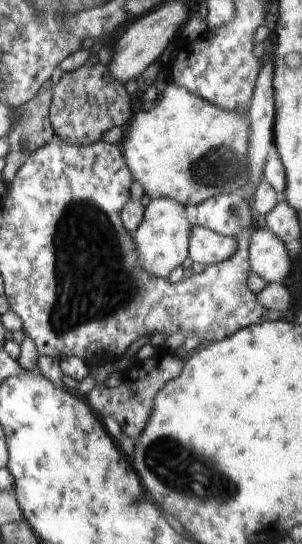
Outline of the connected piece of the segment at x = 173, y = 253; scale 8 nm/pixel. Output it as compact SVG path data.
M167 197L151 199L144 208L143 221L133 232L134 247L139 253L139 267L155 277L168 278L171 271L187 259L191 229L193 225L187 218L187 206L183 203L175 203Z

